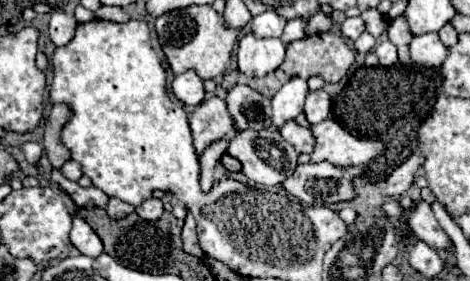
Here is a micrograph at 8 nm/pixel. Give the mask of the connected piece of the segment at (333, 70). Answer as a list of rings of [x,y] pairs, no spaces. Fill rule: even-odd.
[[[330,32],[324,34],[316,34],[316,36],[308,36],[296,42],[290,42],[286,48],[286,58],[282,62],[282,66],[274,72],[276,76],[272,76],[272,80],[268,78],[264,82],[264,88],[268,88],[268,98],[272,96],[272,92],[280,86],[284,86],[290,78],[300,76],[304,80],[308,80],[310,76],[320,76],[324,82],[340,82],[340,78],[348,72],[348,68],[354,62],[354,50],[348,48],[348,44],[344,42],[342,36],[334,36]],[[272,88],[272,90],[270,90]]]

